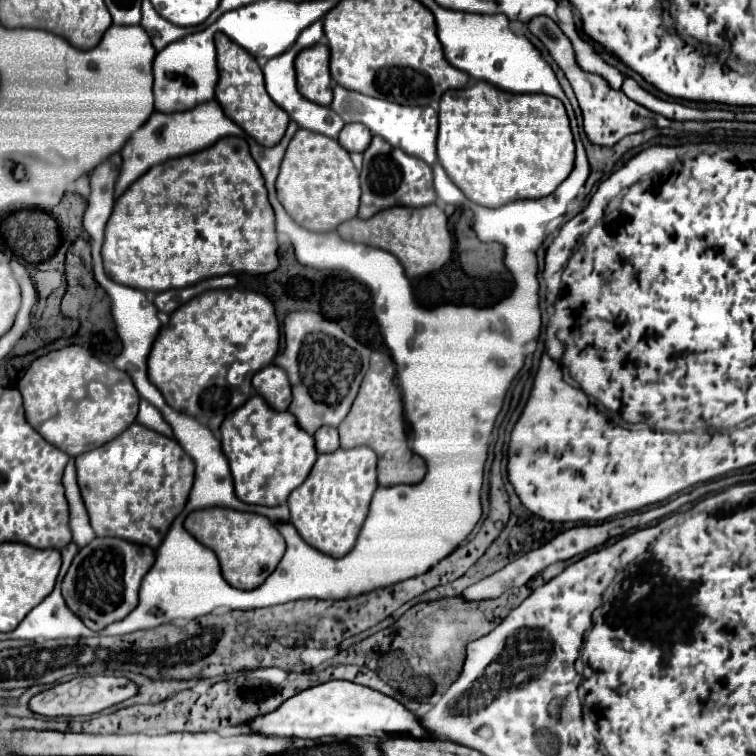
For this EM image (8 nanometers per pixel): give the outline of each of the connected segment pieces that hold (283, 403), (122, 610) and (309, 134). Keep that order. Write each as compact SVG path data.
M276 364L258 370L252 378L252 386L274 410L286 410L292 402L288 374Z
M94 538L74 556L70 570L62 580L62 596L70 610L74 610L90 630L100 632L108 624L122 620L138 606L140 582L152 564L154 550L148 546L122 538Z
M300 128L282 160L276 180L276 190L282 206L300 226L314 232L336 230L338 224L354 218L360 206L360 180L348 150L324 134Z

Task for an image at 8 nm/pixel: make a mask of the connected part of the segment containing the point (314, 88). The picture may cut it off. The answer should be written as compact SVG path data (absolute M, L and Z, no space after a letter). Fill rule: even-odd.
M324 44L304 48L296 56L298 90L304 98L320 106L330 106L332 102L332 78L328 70L328 58L330 52Z

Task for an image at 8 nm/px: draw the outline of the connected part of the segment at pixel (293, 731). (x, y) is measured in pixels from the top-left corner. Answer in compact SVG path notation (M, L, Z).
M330 680L312 686L308 690L302 690L296 696L288 698L278 710L248 720L246 726L250 728L250 732L256 734L282 736L282 738L312 738L312 740L324 736L334 738L364 738L364 736L388 738L406 734L412 734L414 738L426 736L418 718L410 710L406 710L400 702L348 680Z

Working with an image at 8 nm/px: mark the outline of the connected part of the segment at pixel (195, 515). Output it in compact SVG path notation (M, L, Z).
M204 508L190 512L184 520L184 526L200 544L214 550L214 554L220 560L222 576L228 584L240 590L252 590L258 584L262 584L270 576L274 566L282 560L286 552L286 542L278 532L278 528L266 516L252 512L238 512L232 508L228 514L230 518L226 518L226 514L216 516L216 512L218 508Z

